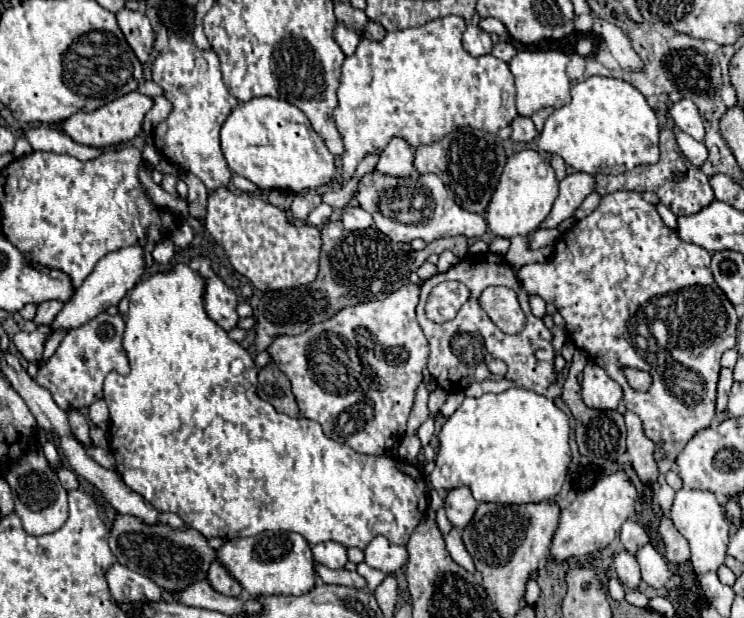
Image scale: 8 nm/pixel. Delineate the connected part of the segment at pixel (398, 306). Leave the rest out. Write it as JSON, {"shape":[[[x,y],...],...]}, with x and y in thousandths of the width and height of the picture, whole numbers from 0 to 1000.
{"shape":[[[543,460],[516,485],[462,498],[449,515],[417,528],[403,544],[374,544],[360,563],[366,583],[392,621],[403,673],[427,683],[441,709],[468,718],[484,735],[522,735],[543,706],[556,638],[575,586],[575,550],[556,505],[562,476],[562,460]]]}

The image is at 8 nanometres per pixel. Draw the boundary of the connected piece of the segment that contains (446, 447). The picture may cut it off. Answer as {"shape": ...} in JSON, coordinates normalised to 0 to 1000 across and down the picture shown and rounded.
{"shape":[[[685,628],[685,631],[672,634],[672,638],[648,638],[645,644],[624,644],[624,650],[616,657],[616,663],[613,663],[613,667],[602,676],[602,683],[594,689],[589,709],[591,709],[591,728],[589,728],[589,738],[586,738],[586,757],[583,757],[583,764],[575,770],[575,773],[578,773],[578,783],[581,783],[586,793],[608,793],[608,790],[616,790],[616,786],[629,786],[642,812],[712,816],[712,812],[745,809],[745,803],[750,803],[753,793],[755,793],[755,783],[758,783],[761,767],[763,767],[763,751],[769,748],[769,731],[766,731],[766,718],[763,718],[763,709],[766,709],[766,680],[763,680],[763,673],[761,673],[761,667],[755,667],[755,663],[753,663],[742,647],[737,647],[734,641],[720,638],[720,634],[715,634],[715,631],[707,631],[707,628]]]}

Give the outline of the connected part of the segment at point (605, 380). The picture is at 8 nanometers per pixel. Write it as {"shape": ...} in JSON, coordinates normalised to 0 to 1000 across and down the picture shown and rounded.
{"shape":[[[790,586],[782,605],[785,654],[798,663],[828,663],[836,647],[836,628],[798,586]]]}

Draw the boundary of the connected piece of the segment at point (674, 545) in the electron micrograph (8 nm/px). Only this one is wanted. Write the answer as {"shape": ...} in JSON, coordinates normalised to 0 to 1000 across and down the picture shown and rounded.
{"shape":[[[895,851],[895,858],[884,858],[892,880],[895,880],[895,903],[898,909],[922,909],[927,906],[927,887],[919,867],[906,858],[906,851]]]}

